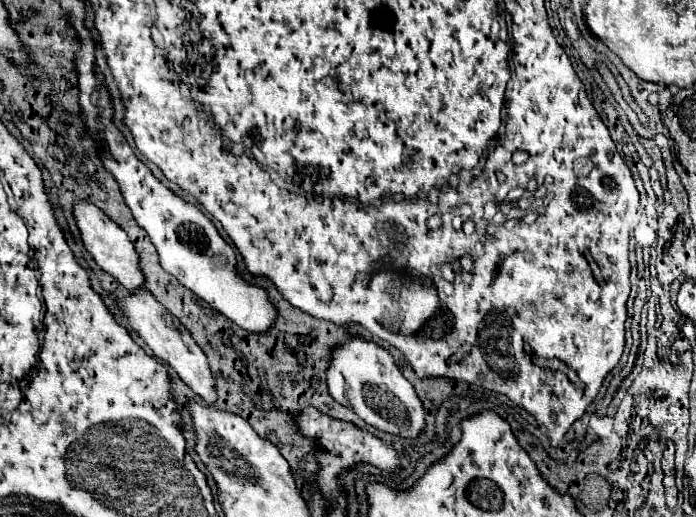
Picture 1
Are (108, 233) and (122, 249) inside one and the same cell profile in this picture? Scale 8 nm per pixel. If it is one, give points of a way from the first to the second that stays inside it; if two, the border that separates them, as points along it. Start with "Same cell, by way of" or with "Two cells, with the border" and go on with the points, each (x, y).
Same cell, by way of (117, 241)

